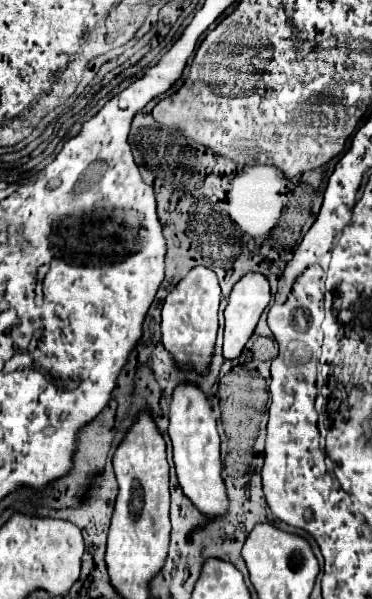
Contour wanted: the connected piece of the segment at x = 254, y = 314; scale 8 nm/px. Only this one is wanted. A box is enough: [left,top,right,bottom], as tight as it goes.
[225,274,269,360]

